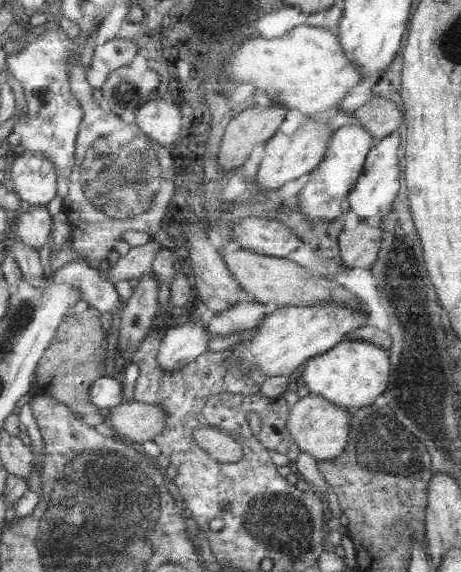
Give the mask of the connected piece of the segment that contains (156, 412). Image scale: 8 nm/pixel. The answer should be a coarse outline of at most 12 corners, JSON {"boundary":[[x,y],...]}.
{"boundary":[[131,400],[112,410],[116,434],[135,446],[165,432],[168,411]]}

